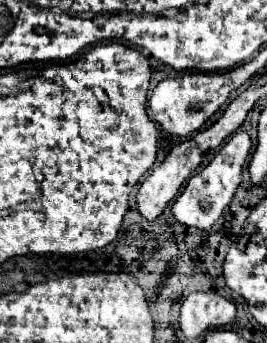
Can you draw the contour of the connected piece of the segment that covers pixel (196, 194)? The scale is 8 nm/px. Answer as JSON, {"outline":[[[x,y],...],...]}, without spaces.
{"outline":[[[237,132],[233,134],[225,146],[219,150],[219,154],[201,170],[197,172],[185,186],[183,194],[175,200],[175,204],[171,206],[171,214],[179,224],[185,226],[193,226],[199,230],[209,230],[219,216],[223,214],[223,210],[227,208],[227,204],[233,200],[239,184],[241,184],[241,176],[243,176],[243,166],[245,160],[251,152],[251,138],[247,132]]]}

